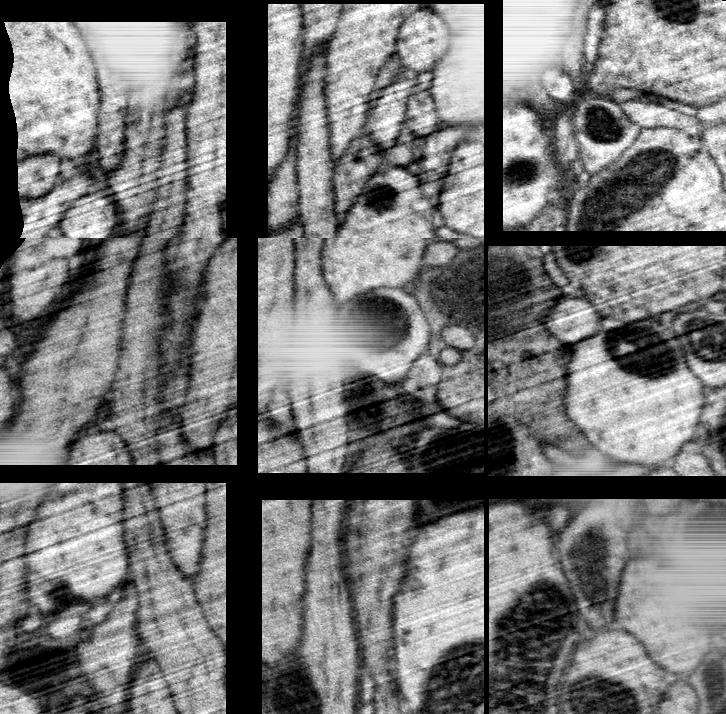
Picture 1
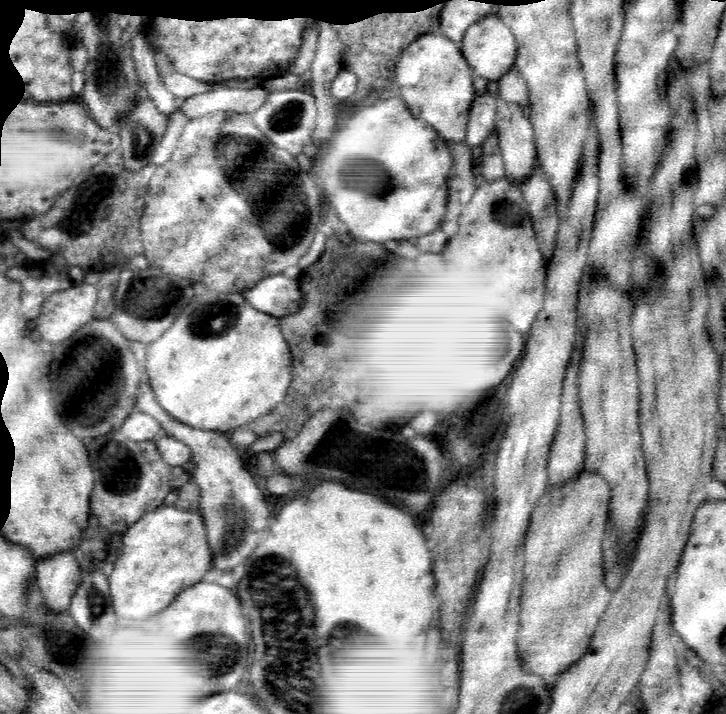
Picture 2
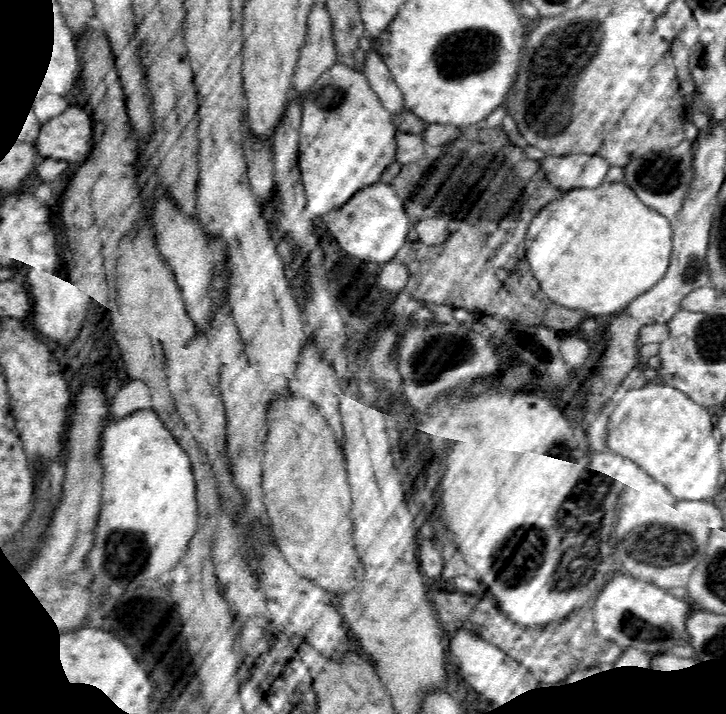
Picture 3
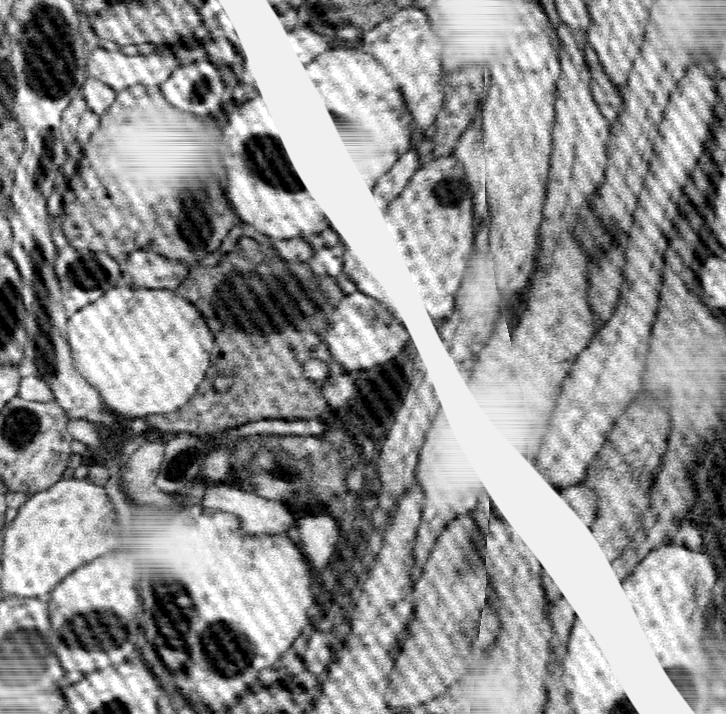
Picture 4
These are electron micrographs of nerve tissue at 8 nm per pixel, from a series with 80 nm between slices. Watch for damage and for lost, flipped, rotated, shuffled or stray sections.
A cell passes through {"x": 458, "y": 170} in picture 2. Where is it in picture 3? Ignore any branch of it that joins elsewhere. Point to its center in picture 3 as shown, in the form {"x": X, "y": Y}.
{"x": 378, "y": 74}

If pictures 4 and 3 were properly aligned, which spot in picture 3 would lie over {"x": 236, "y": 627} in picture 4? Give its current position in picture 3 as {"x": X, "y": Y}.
{"x": 514, "y": 535}

